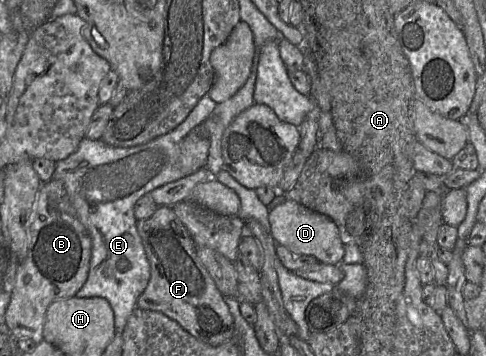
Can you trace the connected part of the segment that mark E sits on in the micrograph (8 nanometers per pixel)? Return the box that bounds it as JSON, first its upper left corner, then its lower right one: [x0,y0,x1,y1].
[52,94,216,333]

